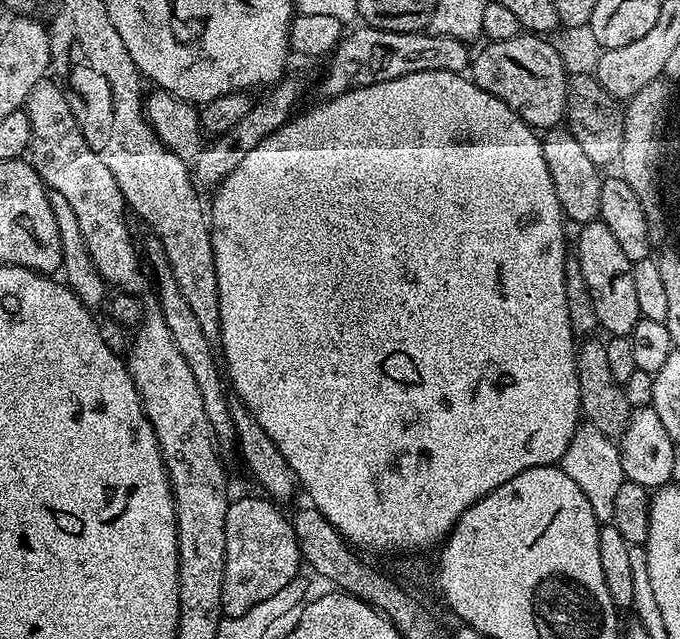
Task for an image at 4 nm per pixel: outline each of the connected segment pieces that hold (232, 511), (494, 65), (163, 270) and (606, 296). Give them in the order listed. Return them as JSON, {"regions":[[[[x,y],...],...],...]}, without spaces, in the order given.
{"regions":[[[[263,495],[244,496],[241,500],[233,499],[226,510],[226,570],[222,582],[222,613],[225,617],[246,614],[258,602],[266,602],[266,598],[274,598],[278,590],[297,579],[302,557],[296,531],[287,515],[279,512],[277,505]]],[[[521,34],[509,40],[493,40],[485,43],[480,53],[475,53],[470,64],[471,83],[493,100],[500,100],[505,108],[520,117],[532,130],[551,130],[565,123],[568,114],[568,93],[570,72],[564,69],[560,52],[551,44],[551,39],[540,34]]],[[[154,238],[149,239],[146,260],[147,263],[148,260],[152,263],[152,268],[156,271],[154,292],[156,288],[157,294],[160,295],[158,307],[166,318],[166,326],[170,326],[170,338],[174,338],[174,346],[178,346],[178,354],[182,354],[182,358],[186,358],[186,366],[190,366],[190,371],[194,374],[194,383],[198,385],[198,391],[202,394],[202,402],[206,406],[206,418],[210,418],[210,426],[214,430],[214,434],[218,438],[235,437],[230,392],[226,387],[226,376],[222,371],[221,361],[218,359],[217,349],[206,338],[206,334],[202,331],[202,325],[199,324],[196,315],[190,311],[186,298],[182,298],[182,290],[178,286],[178,282],[174,282],[166,254],[160,243]]],[[[599,218],[579,229],[580,237],[574,244],[574,254],[578,258],[578,266],[582,266],[582,278],[586,278],[588,293],[594,302],[596,323],[601,329],[605,328],[608,336],[631,337],[634,326],[642,319],[638,310],[638,297],[634,291],[633,260],[618,247],[614,234],[610,234]]]]}

